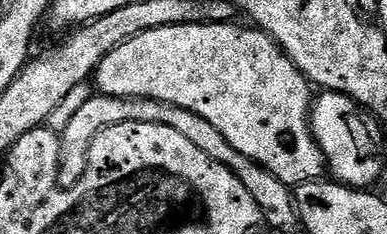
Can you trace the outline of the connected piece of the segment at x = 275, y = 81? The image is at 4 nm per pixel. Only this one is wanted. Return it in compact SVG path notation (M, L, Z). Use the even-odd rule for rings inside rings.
M235 21L201 22L149 29L149 33L141 33L125 41L125 45L113 49L113 53L101 61L93 76L94 86L101 95L123 99L156 99L205 118L233 145L237 153L251 158L289 188L322 180L328 165L311 131L309 112L313 106L313 94L307 78L267 36L266 31L251 25L238 27L237 24Z

